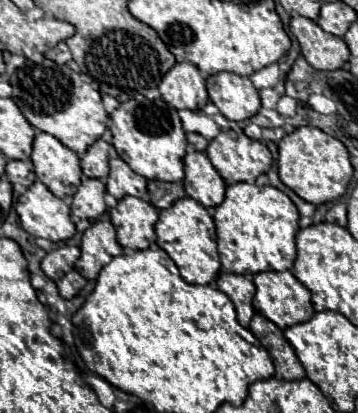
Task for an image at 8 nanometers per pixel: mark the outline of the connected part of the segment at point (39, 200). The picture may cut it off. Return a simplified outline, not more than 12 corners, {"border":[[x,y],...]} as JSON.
{"border":[[34,181],[18,197],[20,227],[58,243],[76,233],[70,207]]}

